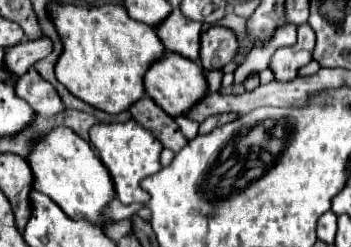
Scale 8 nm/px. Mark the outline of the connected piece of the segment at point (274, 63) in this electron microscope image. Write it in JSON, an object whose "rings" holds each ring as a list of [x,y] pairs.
{"rings":[[[310,25],[298,27],[298,41],[292,47],[282,47],[270,61],[274,77],[278,81],[290,81],[298,77],[298,71],[312,61],[312,51],[316,45],[316,35]]]}

